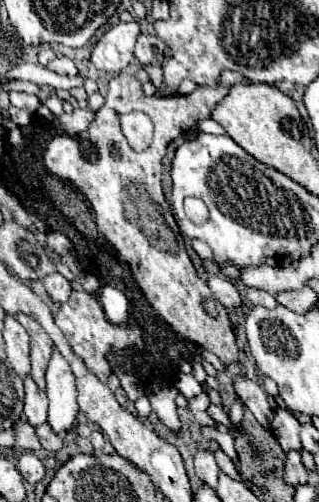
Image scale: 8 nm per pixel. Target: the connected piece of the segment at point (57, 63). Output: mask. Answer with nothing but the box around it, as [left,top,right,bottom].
[48,57,78,77]

